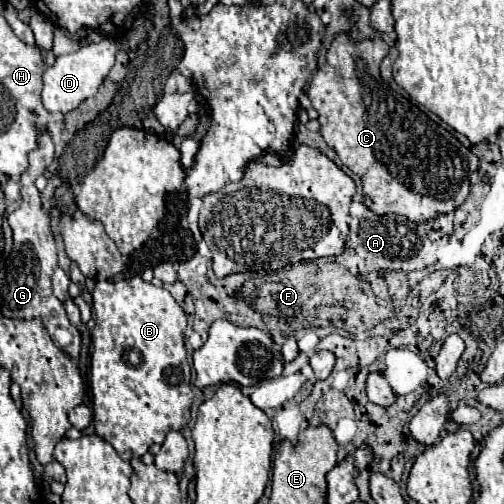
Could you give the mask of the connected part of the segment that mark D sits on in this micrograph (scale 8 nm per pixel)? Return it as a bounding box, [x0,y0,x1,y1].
[42,39,118,113]

